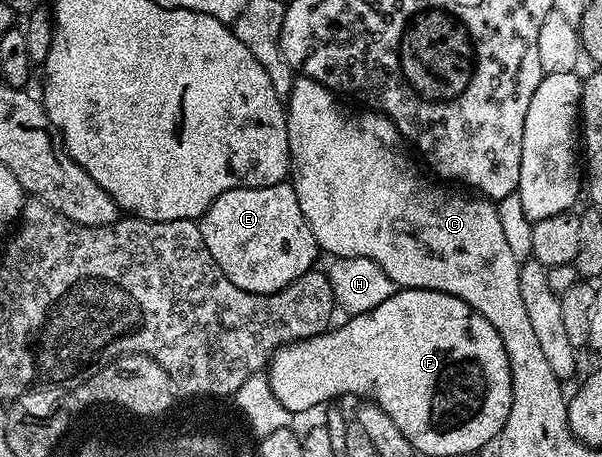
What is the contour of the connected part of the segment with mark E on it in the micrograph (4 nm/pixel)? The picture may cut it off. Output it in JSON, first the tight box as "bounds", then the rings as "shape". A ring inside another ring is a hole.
{"bounds":[198,180,318,294],"shape":[[[281,180],[267,186],[223,190],[198,219],[200,235],[216,266],[238,288],[251,294],[273,294],[313,269],[318,255],[316,237],[298,204],[295,188]]]}

